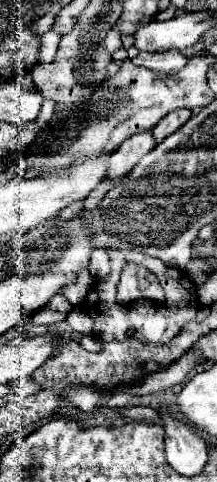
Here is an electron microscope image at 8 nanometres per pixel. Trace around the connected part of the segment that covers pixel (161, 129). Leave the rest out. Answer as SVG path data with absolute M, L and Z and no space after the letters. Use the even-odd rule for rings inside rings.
M175 110L171 114L167 114L167 118L163 118L157 126L153 126L153 136L157 142L161 142L163 138L167 138L167 134L173 134L175 130L179 130L179 126L183 126L183 122L187 122L187 118L191 116L191 110Z

